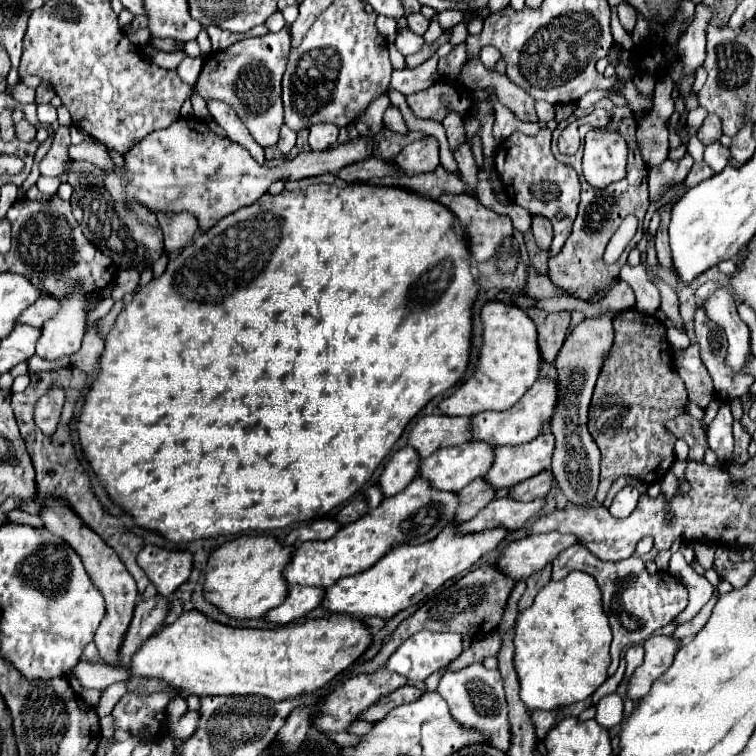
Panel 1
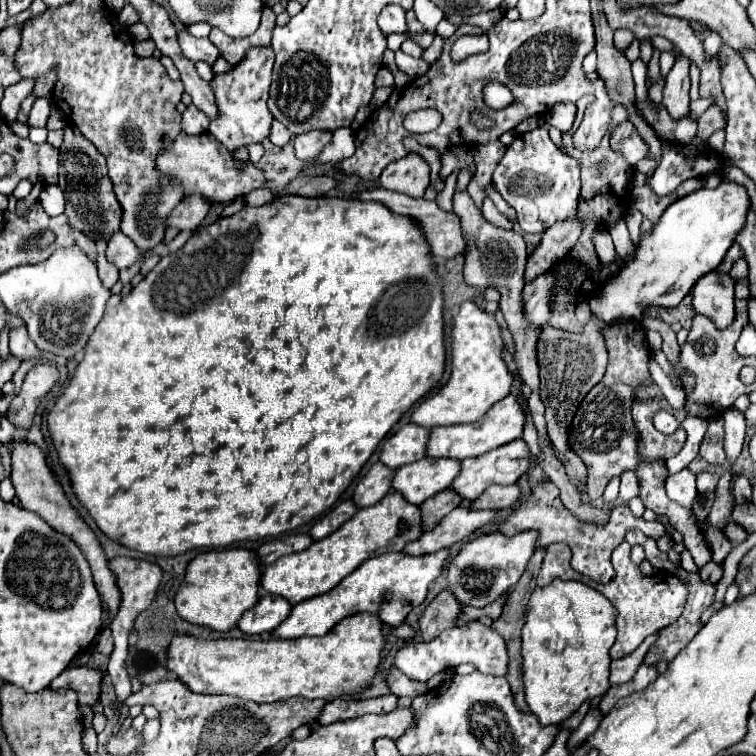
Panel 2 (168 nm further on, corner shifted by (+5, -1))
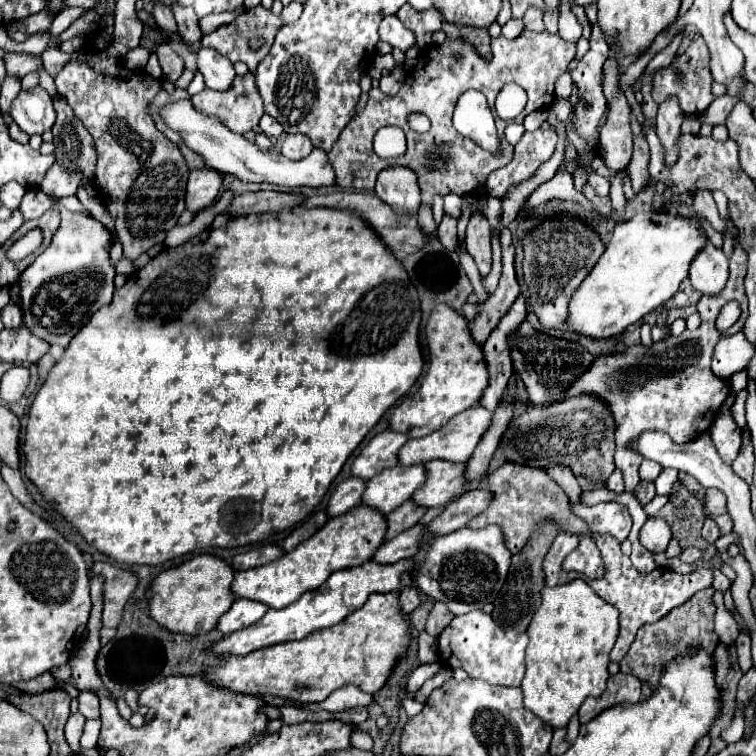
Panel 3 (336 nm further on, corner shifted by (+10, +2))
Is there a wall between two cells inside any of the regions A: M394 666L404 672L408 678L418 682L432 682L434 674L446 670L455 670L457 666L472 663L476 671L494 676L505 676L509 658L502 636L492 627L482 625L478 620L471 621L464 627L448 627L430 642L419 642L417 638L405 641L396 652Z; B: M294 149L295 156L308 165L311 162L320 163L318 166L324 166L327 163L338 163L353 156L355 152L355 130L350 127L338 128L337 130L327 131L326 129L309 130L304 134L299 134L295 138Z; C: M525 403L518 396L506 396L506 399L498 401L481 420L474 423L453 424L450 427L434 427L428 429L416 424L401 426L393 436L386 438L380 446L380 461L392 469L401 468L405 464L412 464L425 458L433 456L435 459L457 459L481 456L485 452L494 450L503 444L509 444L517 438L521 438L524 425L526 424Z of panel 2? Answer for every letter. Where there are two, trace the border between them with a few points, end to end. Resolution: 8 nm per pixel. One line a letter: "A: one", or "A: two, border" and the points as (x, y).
A: one
B: two, border (333, 131), (331, 139), (321, 150), (315, 159), (316, 161)
C: two, border (431, 429), (429, 439), (426, 442), (427, 454)

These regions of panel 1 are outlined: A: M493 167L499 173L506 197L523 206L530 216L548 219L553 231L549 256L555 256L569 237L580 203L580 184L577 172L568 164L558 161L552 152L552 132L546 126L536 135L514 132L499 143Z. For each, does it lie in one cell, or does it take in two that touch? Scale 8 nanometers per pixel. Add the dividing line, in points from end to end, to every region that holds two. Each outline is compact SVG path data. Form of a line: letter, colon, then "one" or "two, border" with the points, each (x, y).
A: one

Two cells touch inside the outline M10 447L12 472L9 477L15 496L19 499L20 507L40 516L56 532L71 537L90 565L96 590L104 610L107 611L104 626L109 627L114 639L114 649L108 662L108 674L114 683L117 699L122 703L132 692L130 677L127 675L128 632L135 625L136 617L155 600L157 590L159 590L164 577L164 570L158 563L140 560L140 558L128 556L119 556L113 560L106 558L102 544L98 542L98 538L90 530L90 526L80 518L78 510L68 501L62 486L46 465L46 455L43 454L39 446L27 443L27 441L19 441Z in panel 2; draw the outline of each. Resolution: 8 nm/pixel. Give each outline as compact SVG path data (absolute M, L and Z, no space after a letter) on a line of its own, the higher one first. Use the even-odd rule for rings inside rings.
M19 441L13 443L10 447L12 472L9 477L13 484L15 496L19 499L20 507L29 512L34 512L56 532L71 537L72 541L76 543L82 551L82 555L86 557L88 565L90 565L96 590L104 610L107 611L107 619L104 620L104 626L110 625L118 614L120 605L122 605L122 594L119 592L114 572L110 571L110 560L106 558L102 544L98 542L98 538L90 530L90 526L80 518L78 510L68 501L62 486L53 476L48 465L46 465L46 455L43 454L39 446L27 443L27 441Z
M119 556L110 560L110 571L115 574L115 581L122 594L122 605L120 605L114 621L108 625L114 639L114 649L108 662L108 674L114 683L117 699L122 703L132 692L130 677L127 675L128 632L135 625L136 617L155 600L157 590L159 590L164 577L164 570L156 562Z

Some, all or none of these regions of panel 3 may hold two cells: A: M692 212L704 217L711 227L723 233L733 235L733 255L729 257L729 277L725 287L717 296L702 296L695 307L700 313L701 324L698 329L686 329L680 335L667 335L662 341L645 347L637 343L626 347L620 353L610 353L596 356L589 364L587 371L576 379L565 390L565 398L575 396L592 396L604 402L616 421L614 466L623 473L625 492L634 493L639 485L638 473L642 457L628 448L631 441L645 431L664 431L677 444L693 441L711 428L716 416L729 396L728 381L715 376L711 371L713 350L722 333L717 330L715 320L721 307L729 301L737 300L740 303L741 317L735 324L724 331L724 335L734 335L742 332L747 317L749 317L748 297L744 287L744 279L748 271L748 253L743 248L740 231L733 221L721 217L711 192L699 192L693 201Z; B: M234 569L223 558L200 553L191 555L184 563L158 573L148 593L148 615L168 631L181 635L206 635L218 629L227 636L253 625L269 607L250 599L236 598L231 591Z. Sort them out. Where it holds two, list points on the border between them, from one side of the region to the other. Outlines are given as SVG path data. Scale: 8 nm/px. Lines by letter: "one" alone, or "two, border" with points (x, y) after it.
A: one
B: two, border (236, 598), (216, 621), (216, 628)

